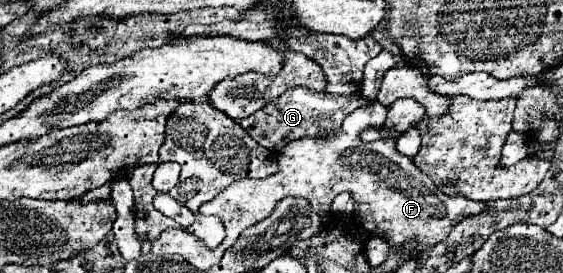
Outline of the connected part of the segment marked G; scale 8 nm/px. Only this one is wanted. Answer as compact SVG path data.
M293 87L285 91L281 97L277 97L273 103L267 103L261 111L245 117L241 121L241 127L263 147L271 151L279 151L285 143L293 139L327 139L331 133L335 133L343 119L355 111L357 107L363 107L371 101L367 101L361 93L359 95L331 95L331 93L313 93L307 87Z

